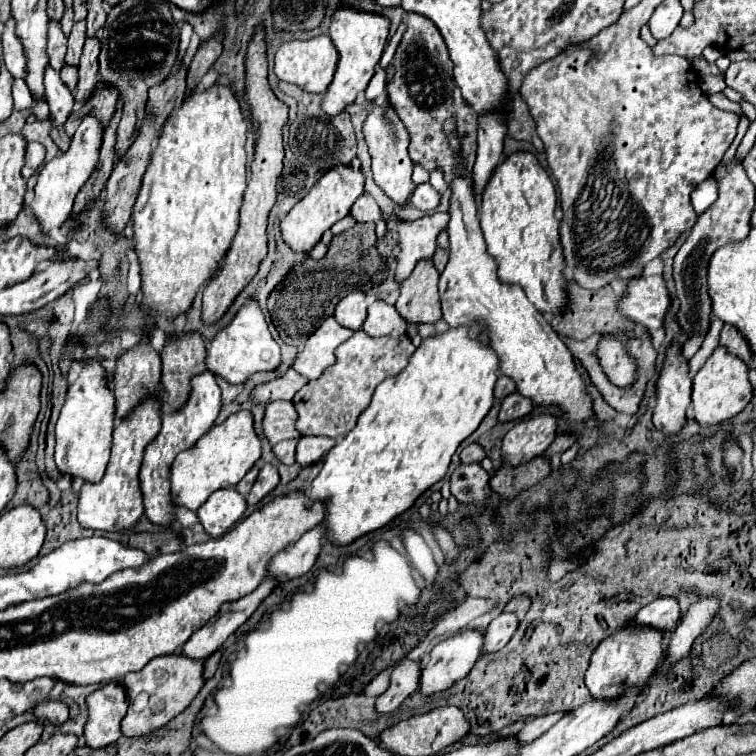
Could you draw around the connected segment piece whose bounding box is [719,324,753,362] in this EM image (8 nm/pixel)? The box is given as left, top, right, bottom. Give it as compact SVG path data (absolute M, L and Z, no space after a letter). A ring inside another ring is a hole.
M725 324L723 330L721 330L721 340L719 340L729 352L733 352L735 356L739 356L743 362L747 362L751 358L751 348L747 346L747 340L743 338L741 330L731 326L731 324Z

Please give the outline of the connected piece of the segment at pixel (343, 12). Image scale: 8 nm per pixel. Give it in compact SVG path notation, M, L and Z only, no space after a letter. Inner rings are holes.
M339 6L333 12L329 36L339 52L339 64L337 64L335 78L323 98L323 110L327 114L339 114L341 110L345 110L347 104L351 104L367 88L369 80L375 74L375 66L383 54L383 48L389 36L389 26L391 22L383 14L365 12L365 10L357 10L351 6Z

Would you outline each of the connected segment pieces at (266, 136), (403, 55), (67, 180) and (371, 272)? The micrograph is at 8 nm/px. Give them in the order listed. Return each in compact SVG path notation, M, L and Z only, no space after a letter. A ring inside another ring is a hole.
M257 24L255 34L249 40L245 68L247 68L245 96L247 96L247 106L251 110L253 124L257 128L257 140L255 140L255 150L253 150L251 164L249 164L251 176L249 176L247 190L245 190L243 204L241 204L241 212L239 212L239 230L237 230L227 254L223 256L223 262L221 262L217 274L213 274L213 278L207 282L207 286L203 290L203 322L205 324L213 324L215 320L219 320L227 312L233 298L255 276L259 262L267 254L267 234L265 234L267 216L275 204L277 178L283 170L283 138L281 136L283 136L283 126L287 124L289 106L273 94L269 80L267 80L267 42L265 42L265 26L263 24Z
M411 12L403 16L403 22L407 30L403 32L403 38L393 58L395 74L387 82L387 94L397 116L401 118L401 122L409 132L411 160L423 164L427 170L433 170L433 166L439 164L445 170L445 182L451 182L455 172L455 156L451 154L449 142L441 132L443 122L451 116L457 120L457 128L463 144L463 156L471 170L475 162L475 150L477 150L477 114L467 106L467 102L459 94L459 88L453 78L453 62L449 58L443 36L433 26L433 22L427 16L411 14Z
M85 116L83 122L79 124L77 132L73 134L69 148L65 152L59 152L57 156L53 156L39 172L39 180L35 184L35 198L31 202L31 208L33 208L37 222L41 224L43 232L49 232L51 228L61 226L65 222L65 218L71 214L77 192L87 182L87 178L93 174L93 170L99 162L101 132L103 132L101 120L95 116Z
M373 222L357 224L355 228L333 236L329 252L323 260L313 260L305 256L305 262L297 264L287 280L271 292L267 300L267 310L275 328L287 344L301 350L305 340L321 326L327 316L333 314L335 304L345 294L353 290L369 290L373 284L381 284L387 278L389 268L385 260L379 258L375 250L375 240L377 238Z

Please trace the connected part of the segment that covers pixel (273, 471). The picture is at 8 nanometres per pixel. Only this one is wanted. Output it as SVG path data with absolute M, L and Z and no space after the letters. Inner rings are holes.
M265 464L255 480L255 486L251 488L251 492L245 496L249 506L255 506L259 500L263 500L275 486L279 484L279 474L277 468L273 464Z

